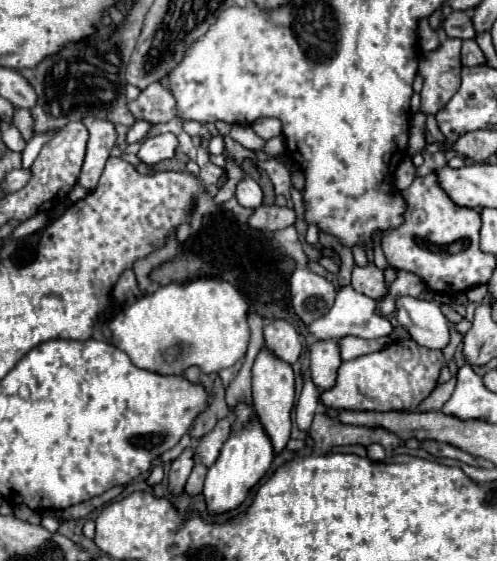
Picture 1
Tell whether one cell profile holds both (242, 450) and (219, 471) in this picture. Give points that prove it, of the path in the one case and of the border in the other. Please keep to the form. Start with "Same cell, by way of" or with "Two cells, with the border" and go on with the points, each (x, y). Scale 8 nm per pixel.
Same cell, by way of (225, 473)

